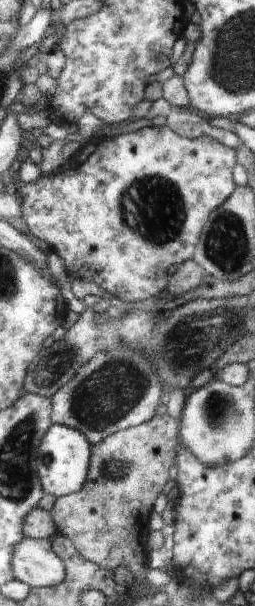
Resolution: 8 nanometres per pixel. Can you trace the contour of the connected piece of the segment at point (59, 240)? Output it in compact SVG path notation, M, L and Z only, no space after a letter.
M161 125L160 127L156 126L148 126L143 127L141 129L136 129L134 131L127 131L123 134L117 134L115 137L109 136L99 136L98 139L89 140L89 142L83 143L77 155L73 158L70 158L64 162L61 167L61 170L55 172L53 175L40 176L40 180L34 183L25 183L25 186L21 187L17 190L17 196L21 205L21 214L23 220L25 220L25 224L27 224L27 233L31 235L34 240L44 240L51 246L51 249L56 252L59 256L61 256L61 260L63 260L67 272L70 274L72 278L79 277L89 282L94 282L97 286L101 286L103 290L110 292L114 297L121 298L121 300L125 300L125 302L141 302L141 300L147 300L147 298L155 298L155 296L159 296L163 290L165 290L165 286L167 286L167 270L173 266L173 264L181 264L181 262L185 262L186 260L191 259L191 256L194 255L195 247L197 246L199 237L201 236L201 232L203 232L203 227L205 226L207 217L214 212L229 198L229 195L235 190L236 184L233 178L233 169L237 164L237 159L235 156L235 151L230 149L228 146L221 144L218 140L210 136L200 136L196 139L186 139L178 134L175 134L167 125Z

